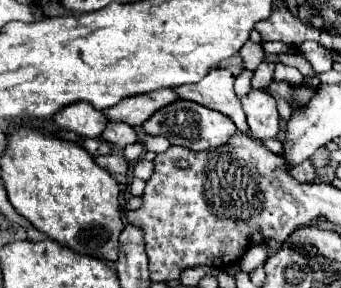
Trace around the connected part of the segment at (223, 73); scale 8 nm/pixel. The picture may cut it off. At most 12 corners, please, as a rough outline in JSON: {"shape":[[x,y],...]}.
{"shape":[[244,64],[214,68],[200,82],[176,86],[184,100],[230,116],[248,130],[234,94]]}

